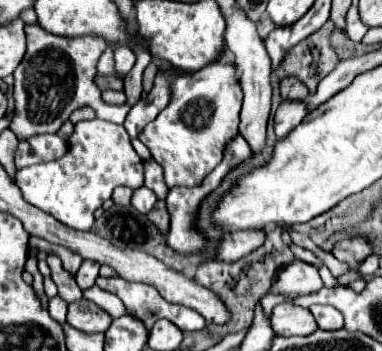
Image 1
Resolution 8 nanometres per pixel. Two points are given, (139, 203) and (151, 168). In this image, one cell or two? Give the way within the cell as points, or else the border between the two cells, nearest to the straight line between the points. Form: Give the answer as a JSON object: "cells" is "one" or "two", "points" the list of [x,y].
{"cells":"two","points":[[144,186],[148,187],[148,189],[151,189],[153,191],[153,194],[156,194],[158,201]]}

